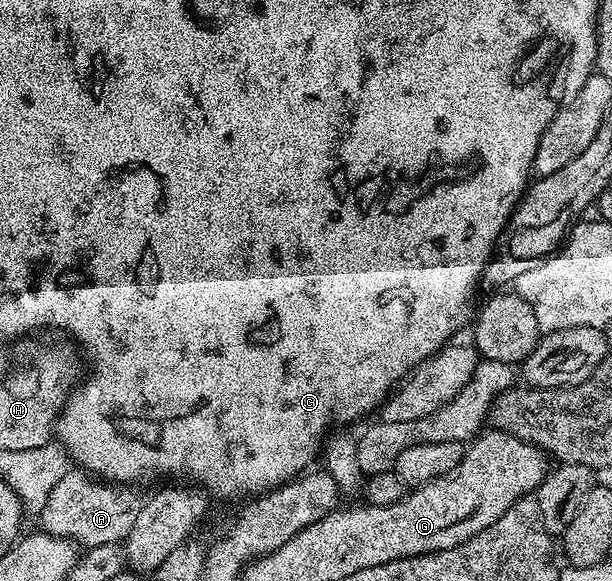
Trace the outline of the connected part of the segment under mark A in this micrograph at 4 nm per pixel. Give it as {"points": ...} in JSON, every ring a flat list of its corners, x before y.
{"points":[[70,471,62,477,54,490,50,491,46,505,38,514,41,523,39,526,43,532,53,534,55,537,74,539,80,547,102,544,119,546,124,538,130,535,130,527,134,527,142,504,142,497,132,489,135,488,128,483,109,483,84,471]]}

